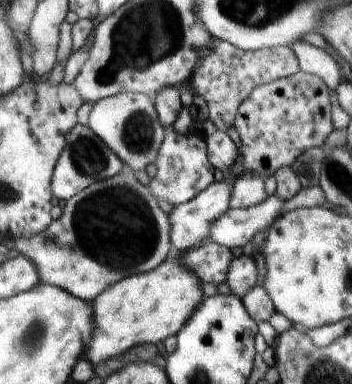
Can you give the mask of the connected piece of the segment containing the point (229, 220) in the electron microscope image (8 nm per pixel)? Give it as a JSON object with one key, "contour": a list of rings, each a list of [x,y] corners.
{"contour":[[[270,195],[258,207],[248,209],[228,209],[210,231],[210,241],[218,243],[226,249],[244,247],[258,231],[266,231],[280,217],[284,199],[278,195]]]}

